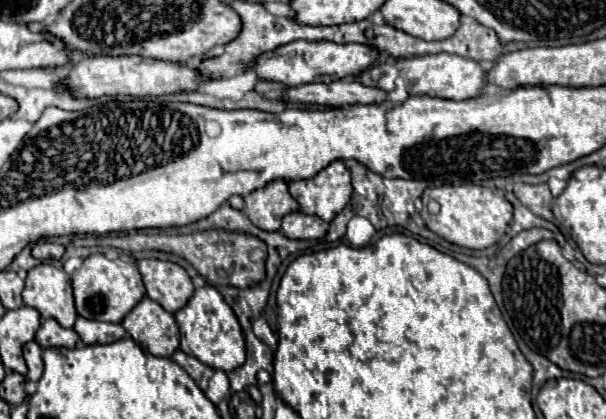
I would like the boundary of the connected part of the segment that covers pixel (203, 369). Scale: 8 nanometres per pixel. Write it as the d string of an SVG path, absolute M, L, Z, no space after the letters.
M178 350L178 352L174 352L174 356L172 356L172 360L176 362L176 364L180 364L190 376L192 376L192 380L200 386L200 390L206 390L206 386L208 386L208 380L212 378L212 374L214 374L214 370L210 368L210 366L206 366L206 364L202 364L200 360L196 360L194 356L188 356L188 354L184 354L182 350Z

